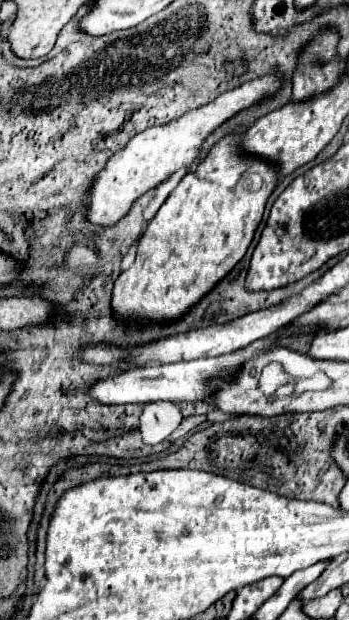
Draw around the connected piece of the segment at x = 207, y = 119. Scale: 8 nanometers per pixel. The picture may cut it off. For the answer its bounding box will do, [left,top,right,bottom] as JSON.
[88,75,280,225]

